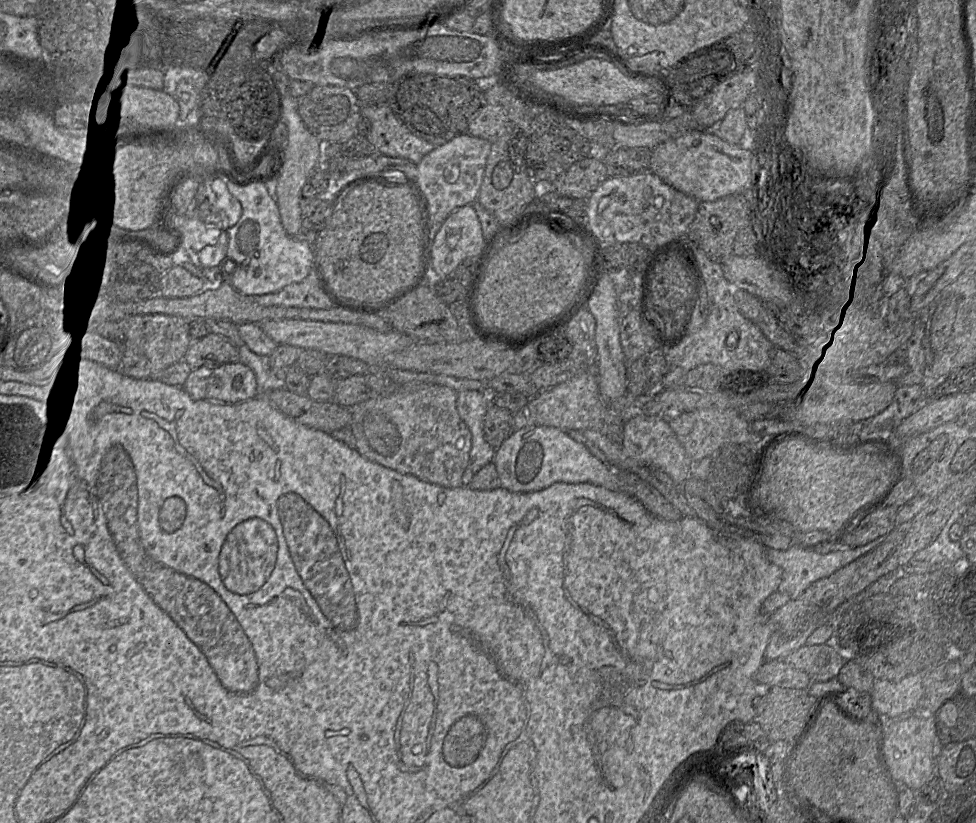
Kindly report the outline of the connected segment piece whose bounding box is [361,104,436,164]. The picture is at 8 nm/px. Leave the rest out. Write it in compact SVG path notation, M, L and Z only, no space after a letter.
M387 104L361 106L361 116L369 122L369 132L366 138L372 144L374 152L390 157L404 158L413 164L418 164L426 154L436 148L434 144L414 135L395 116Z

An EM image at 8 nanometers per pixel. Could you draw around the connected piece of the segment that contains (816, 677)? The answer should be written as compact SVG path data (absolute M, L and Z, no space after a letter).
M807 643L784 658L778 658L793 667L806 672L813 681L827 681L836 678L846 663L844 655L828 643L808 645Z

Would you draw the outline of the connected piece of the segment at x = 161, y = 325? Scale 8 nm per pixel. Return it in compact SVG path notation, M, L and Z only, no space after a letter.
M137 315L123 319L124 343L118 371L134 379L156 380L171 365L182 361L192 344L189 321L170 315Z

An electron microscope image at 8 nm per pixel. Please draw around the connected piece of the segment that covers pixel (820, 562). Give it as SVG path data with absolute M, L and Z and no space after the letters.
M886 536L878 537L863 546L845 547L845 544L843 544L840 546L844 546L844 548L827 554L819 553L816 551L817 549L806 549L803 544L793 544L786 550L766 547L766 556L771 563L782 569L782 580L777 590L788 595L791 600L799 597L815 581L831 575L858 557L868 553L880 545L885 538Z

